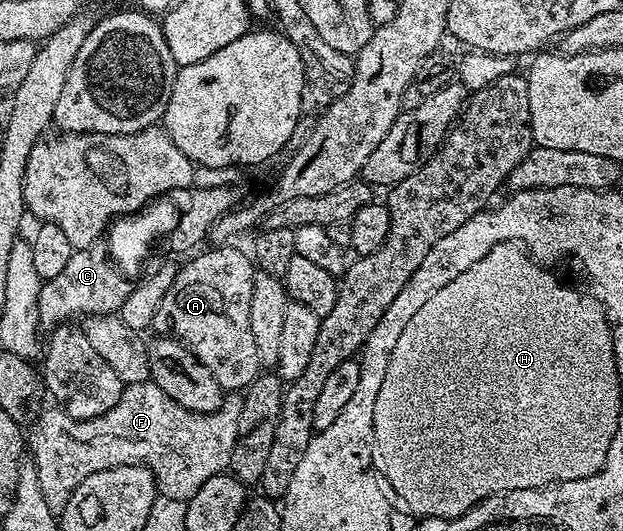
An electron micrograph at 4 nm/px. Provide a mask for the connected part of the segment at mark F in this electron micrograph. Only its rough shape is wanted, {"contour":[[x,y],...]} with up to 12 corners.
{"contour":[[144,380],[112,410],[38,416],[48,510],[92,474],[144,462],[189,502],[230,468],[243,397],[193,412]]}

